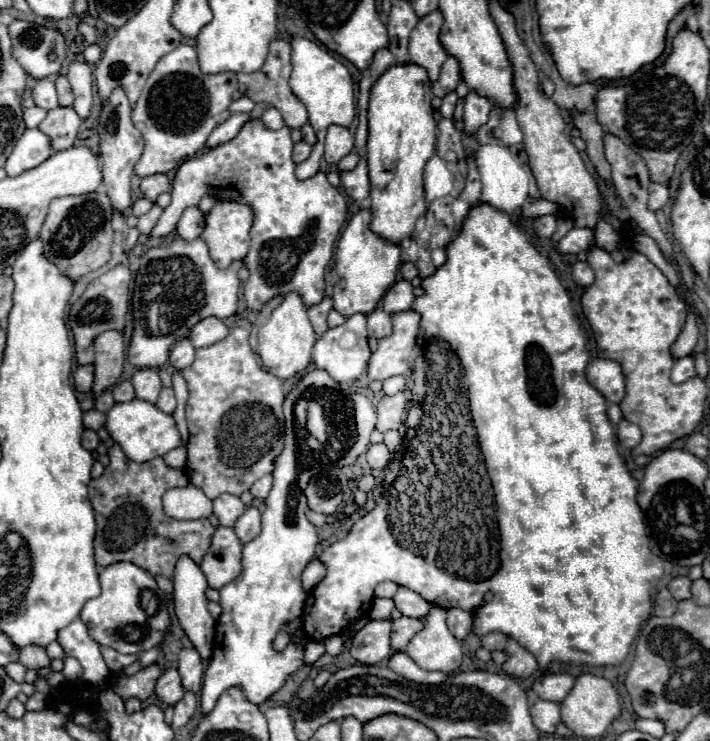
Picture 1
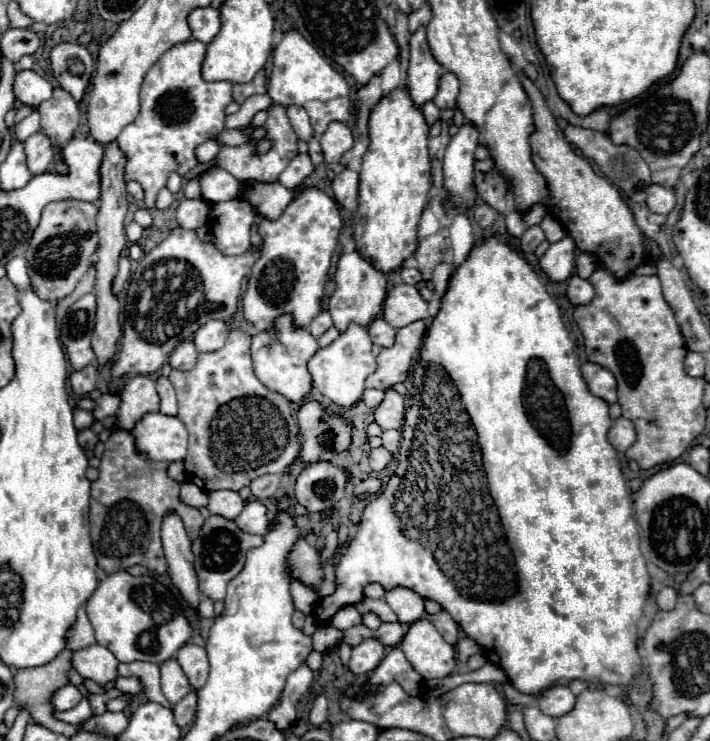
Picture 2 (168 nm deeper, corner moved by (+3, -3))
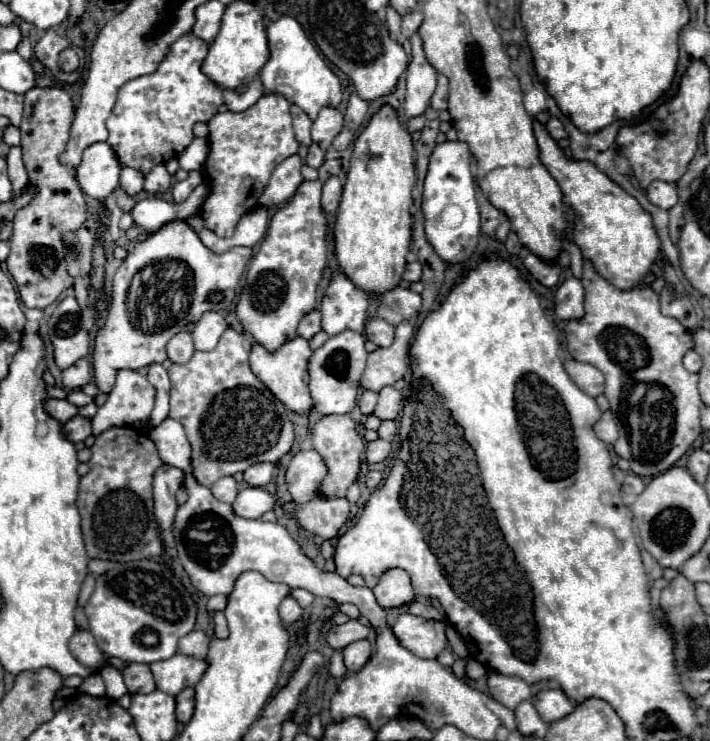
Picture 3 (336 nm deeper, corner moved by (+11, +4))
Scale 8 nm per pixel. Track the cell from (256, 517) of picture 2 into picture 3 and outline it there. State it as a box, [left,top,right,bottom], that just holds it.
[233,488,277,518]

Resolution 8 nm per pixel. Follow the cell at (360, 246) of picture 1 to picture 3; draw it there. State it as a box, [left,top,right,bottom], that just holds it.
[321,272,371,336]

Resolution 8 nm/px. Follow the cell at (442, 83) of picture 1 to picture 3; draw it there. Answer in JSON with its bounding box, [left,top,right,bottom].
[431,74,449,110]

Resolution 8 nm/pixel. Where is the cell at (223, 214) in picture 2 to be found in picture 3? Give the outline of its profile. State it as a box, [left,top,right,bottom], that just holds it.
[199,94,299,238]

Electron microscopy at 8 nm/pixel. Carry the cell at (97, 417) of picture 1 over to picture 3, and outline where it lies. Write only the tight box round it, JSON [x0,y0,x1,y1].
[45,398,79,424]

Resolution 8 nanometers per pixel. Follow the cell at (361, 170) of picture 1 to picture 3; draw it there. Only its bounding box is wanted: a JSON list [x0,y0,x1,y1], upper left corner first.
[323,176,343,212]

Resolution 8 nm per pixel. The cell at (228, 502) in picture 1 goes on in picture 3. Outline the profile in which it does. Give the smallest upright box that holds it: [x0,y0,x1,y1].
[211,476,239,504]

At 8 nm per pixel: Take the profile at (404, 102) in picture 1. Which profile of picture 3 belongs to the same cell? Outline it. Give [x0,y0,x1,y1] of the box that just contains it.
[335,106,415,294]

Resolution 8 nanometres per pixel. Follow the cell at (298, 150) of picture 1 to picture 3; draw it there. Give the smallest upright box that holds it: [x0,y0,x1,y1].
[257,154,303,206]

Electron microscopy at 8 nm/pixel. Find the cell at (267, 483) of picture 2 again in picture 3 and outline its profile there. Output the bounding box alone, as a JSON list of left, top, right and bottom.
[243,462,275,486]

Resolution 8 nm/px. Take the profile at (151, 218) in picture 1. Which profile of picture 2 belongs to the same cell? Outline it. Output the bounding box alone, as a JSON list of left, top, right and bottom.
[117,39,233,207]

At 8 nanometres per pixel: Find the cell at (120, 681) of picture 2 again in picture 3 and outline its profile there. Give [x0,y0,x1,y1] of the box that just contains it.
[79,674,105,696]

